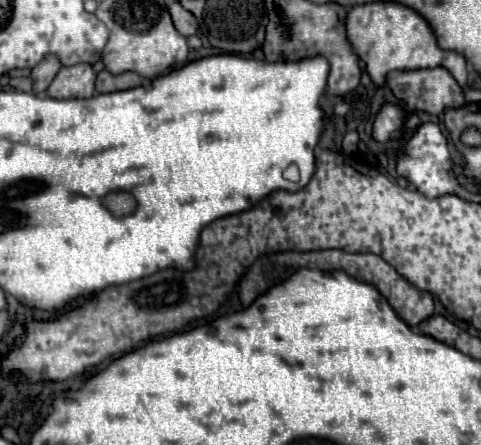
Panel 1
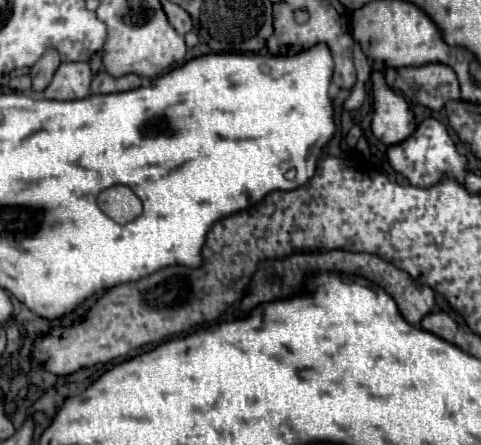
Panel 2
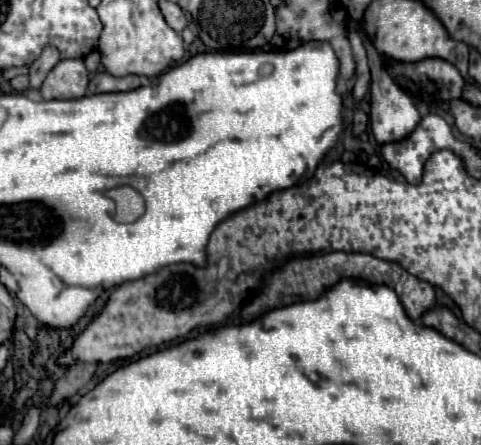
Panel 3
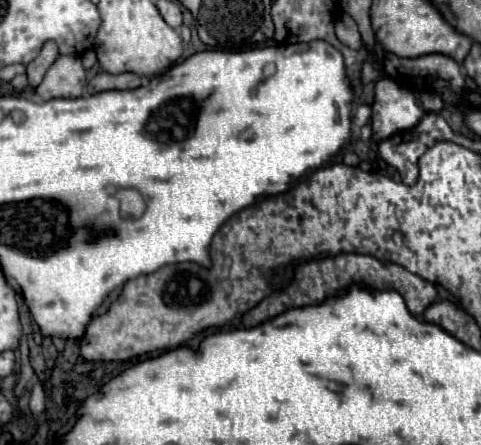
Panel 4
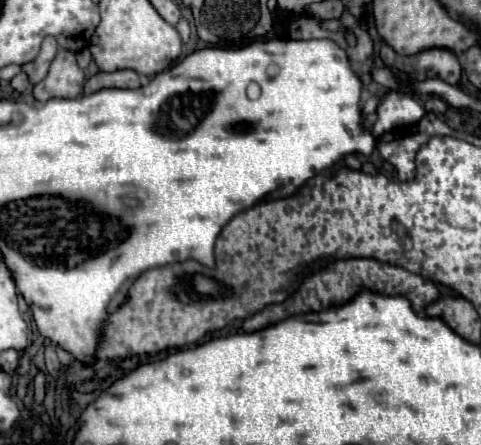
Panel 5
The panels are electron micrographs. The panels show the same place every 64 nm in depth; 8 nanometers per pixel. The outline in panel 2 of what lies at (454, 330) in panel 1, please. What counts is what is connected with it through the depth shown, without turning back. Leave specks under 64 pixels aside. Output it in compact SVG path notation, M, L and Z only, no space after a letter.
M432 312L428 316L422 318L420 326L448 342L454 342L456 340L456 332L458 332L458 324L446 314L446 312Z

